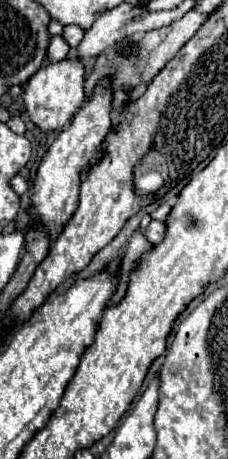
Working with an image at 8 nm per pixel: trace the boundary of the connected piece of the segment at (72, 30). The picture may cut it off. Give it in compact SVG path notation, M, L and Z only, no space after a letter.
M67 25L65 29L63 29L63 39L69 43L69 47L77 47L79 45L79 41L83 39L83 29L79 29L77 25Z

